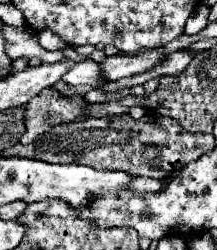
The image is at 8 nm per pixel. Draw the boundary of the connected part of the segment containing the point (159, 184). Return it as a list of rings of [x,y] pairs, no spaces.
[[[138,178],[138,180],[134,180],[130,186],[138,192],[138,194],[142,194],[142,192],[162,192],[162,188],[164,188],[164,180],[150,180],[150,178]]]

